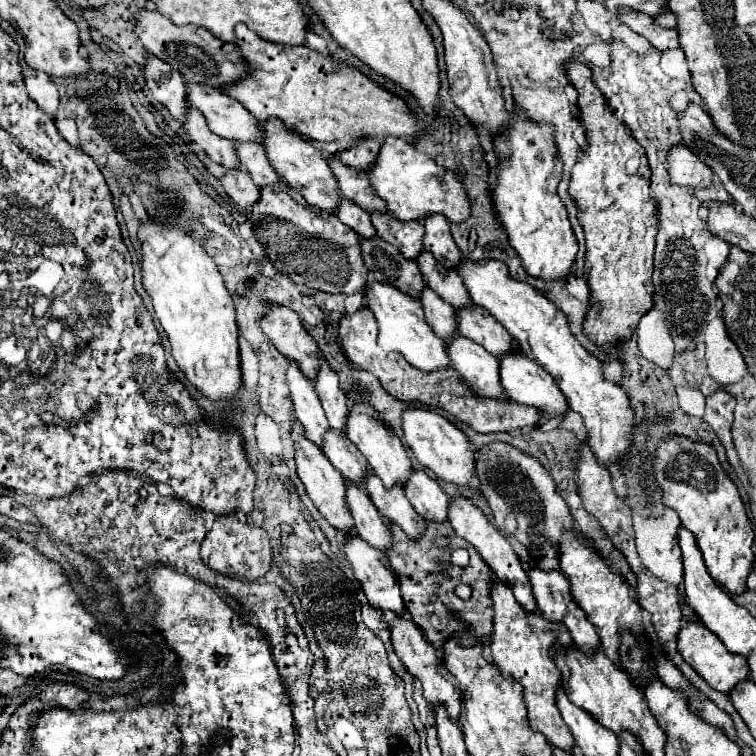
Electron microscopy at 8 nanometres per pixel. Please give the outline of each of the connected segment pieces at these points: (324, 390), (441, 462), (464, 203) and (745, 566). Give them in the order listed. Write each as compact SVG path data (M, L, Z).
M319 353L319 371L315 377L315 391L323 403L329 425L345 431L345 417L347 417L345 401L347 399L343 391L339 389L339 375L331 369L331 365L321 353Z
M405 409L401 419L403 419L405 443L409 445L409 449L413 451L413 455L423 467L429 467L437 477L451 481L455 485L475 487L473 451L467 435L459 427L455 427L449 419L429 409Z
M387 137L379 149L377 159L367 169L369 181L373 189L383 197L387 209L403 219L423 219L431 213L441 213L449 221L461 223L469 217L469 201L463 189L463 183L457 179L453 171L449 171L449 185L447 185L447 169L437 165L429 155L417 151L411 143L399 137Z
M671 435L659 441L655 453L653 477L661 489L661 503L673 509L681 519L681 527L689 529L695 535L709 575L729 593L741 593L755 561L755 535L747 517L745 503L739 497L739 489L721 467L713 445L701 441L693 443L685 437Z

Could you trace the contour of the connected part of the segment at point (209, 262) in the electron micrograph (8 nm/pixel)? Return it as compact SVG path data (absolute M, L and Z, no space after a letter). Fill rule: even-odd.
M159 223L141 225L139 241L143 243L143 287L153 299L155 315L169 337L175 363L205 399L215 403L237 401L243 385L237 311L217 265L201 243L185 235L179 227Z

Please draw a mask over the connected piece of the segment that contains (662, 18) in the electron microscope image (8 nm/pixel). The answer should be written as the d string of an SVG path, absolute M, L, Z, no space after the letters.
M663 9L663 11L661 11L659 15L655 15L653 19L655 19L657 25L661 25L661 27L665 27L665 29L671 29L671 27L677 25L677 19L675 19L675 15L673 15L669 9L667 9L667 11Z

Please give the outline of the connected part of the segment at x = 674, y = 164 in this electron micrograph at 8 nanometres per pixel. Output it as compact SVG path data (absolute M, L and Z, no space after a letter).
M675 145L667 153L669 181L675 185L689 187L709 187L715 179L713 171L703 165L697 155L693 155L685 145Z

